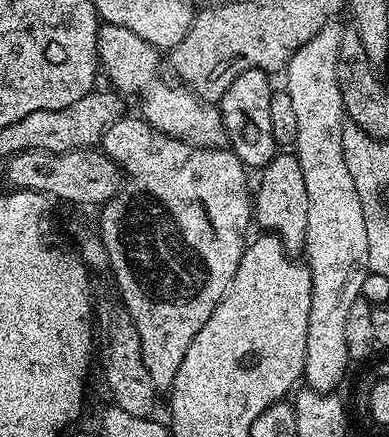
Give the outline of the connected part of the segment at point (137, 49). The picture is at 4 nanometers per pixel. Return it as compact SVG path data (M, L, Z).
M104 23L98 33L98 53L103 74L108 74L109 81L113 83L109 84L125 96L137 95L140 98L139 114L151 127L193 145L220 145L225 142L224 118L220 116L219 106L205 103L179 82L167 83L159 79L161 52L138 37L138 33L122 29L122 25Z

